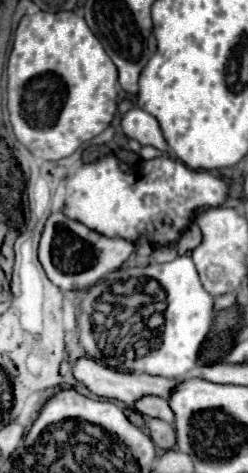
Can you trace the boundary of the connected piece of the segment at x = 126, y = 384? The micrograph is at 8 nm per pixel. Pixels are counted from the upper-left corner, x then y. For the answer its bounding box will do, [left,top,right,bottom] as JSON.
[72,358,178,404]

